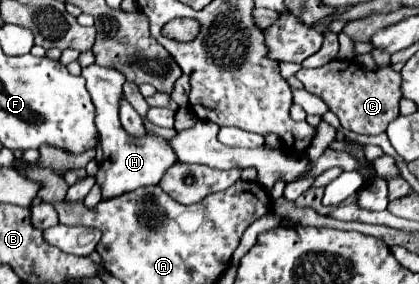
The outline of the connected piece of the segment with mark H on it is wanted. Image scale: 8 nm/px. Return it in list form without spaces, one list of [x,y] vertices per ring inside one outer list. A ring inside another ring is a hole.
[[[89,65],[83,69],[81,75],[87,81],[87,91],[93,99],[95,113],[97,113],[95,125],[103,147],[103,163],[95,179],[97,183],[103,185],[103,199],[123,195],[137,187],[157,185],[159,179],[167,173],[167,167],[177,163],[177,155],[175,151],[171,151],[171,145],[163,137],[157,137],[153,133],[145,133],[143,137],[133,137],[127,135],[127,131],[123,131],[119,120],[119,100],[123,94],[125,77],[119,71],[101,65]]]

